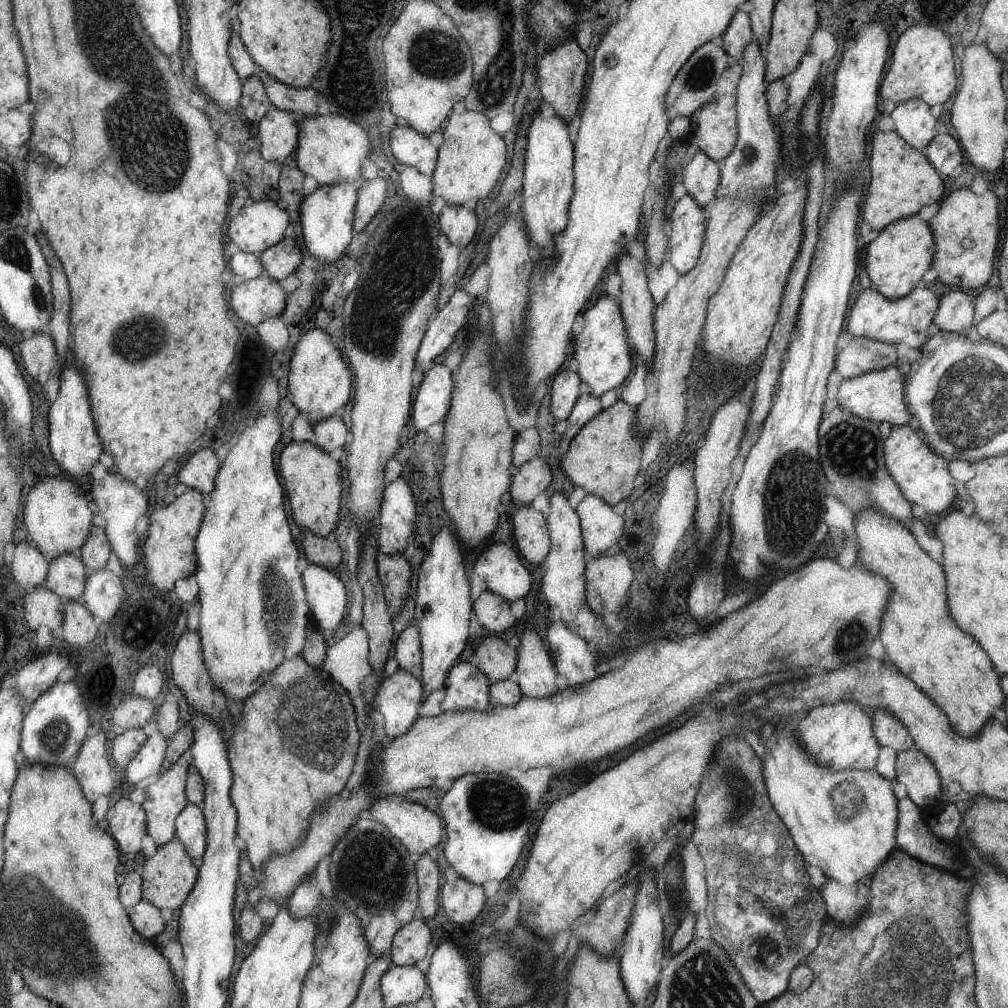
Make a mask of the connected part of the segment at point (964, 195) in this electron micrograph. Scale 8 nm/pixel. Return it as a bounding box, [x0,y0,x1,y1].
[928,188,1000,292]

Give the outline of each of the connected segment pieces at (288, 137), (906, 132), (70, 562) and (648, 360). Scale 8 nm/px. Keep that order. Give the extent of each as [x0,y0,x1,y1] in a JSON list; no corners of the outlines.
[[254,108,298,161],[890,98,936,150],[44,553,86,601],[616,254,655,368]]

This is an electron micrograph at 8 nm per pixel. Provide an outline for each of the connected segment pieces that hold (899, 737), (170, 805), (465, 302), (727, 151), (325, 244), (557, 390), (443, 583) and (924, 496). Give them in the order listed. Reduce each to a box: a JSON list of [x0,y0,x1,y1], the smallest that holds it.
[[873,708,914,752],[141,749,194,846],[416,287,474,377],[686,62,743,162],[299,182,358,264],[550,369,583,421],[415,528,472,698],[884,425,957,514]]

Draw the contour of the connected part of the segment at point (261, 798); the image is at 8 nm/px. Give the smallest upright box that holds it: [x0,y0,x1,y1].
[228,627,363,880]

